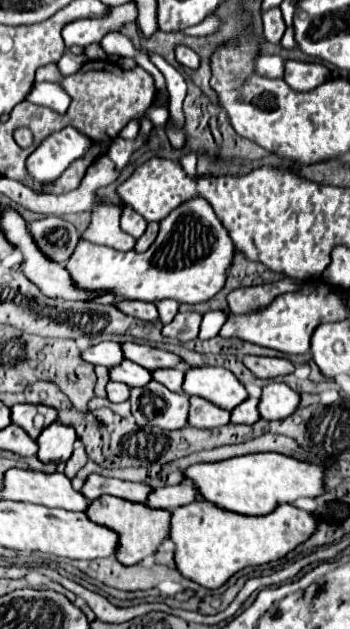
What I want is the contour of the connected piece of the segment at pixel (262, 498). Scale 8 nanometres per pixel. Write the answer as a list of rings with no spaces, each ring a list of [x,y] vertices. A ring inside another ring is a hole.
[[[276,452],[248,454],[210,464],[194,464],[186,468],[184,474],[196,484],[204,500],[246,516],[264,516],[280,504],[292,504],[298,498],[314,498],[324,494],[324,466],[288,458]]]

